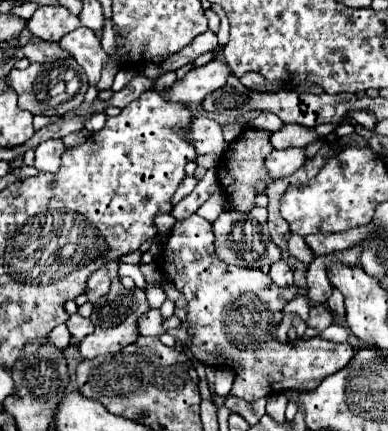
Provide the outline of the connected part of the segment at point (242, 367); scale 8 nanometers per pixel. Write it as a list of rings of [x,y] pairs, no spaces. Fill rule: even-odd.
[[[191,214],[189,218],[175,222],[163,246],[163,252],[157,258],[157,264],[161,272],[183,292],[187,300],[187,322],[195,328],[195,336],[189,336],[187,344],[193,350],[195,358],[203,364],[227,366],[235,370],[235,382],[231,390],[233,396],[253,402],[257,398],[265,398],[273,392],[283,392],[283,390],[311,392],[323,382],[325,376],[339,372],[355,356],[355,348],[347,342],[337,344],[337,342],[329,342],[321,338],[309,338],[309,340],[299,340],[297,346],[293,346],[291,342],[279,344],[273,336],[281,320],[281,308],[289,302],[289,292],[285,288],[275,286],[271,280],[263,282],[263,278],[269,278],[269,276],[263,274],[261,270],[255,270],[255,268],[247,270],[241,266],[223,264],[213,250],[211,222],[207,222],[199,214]]]

